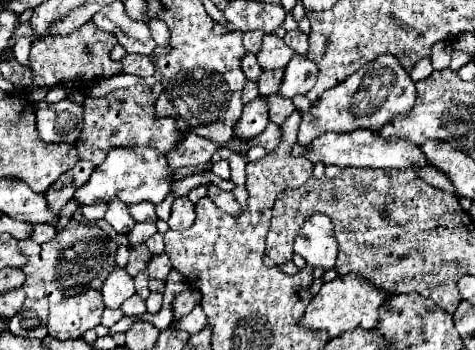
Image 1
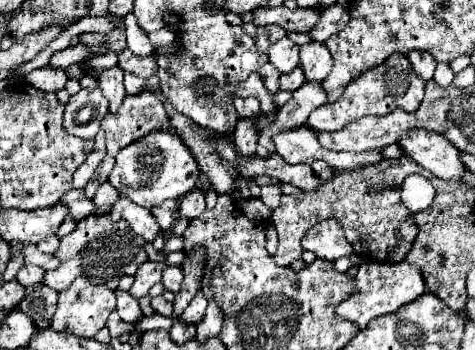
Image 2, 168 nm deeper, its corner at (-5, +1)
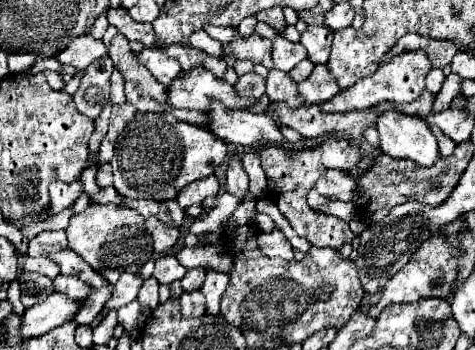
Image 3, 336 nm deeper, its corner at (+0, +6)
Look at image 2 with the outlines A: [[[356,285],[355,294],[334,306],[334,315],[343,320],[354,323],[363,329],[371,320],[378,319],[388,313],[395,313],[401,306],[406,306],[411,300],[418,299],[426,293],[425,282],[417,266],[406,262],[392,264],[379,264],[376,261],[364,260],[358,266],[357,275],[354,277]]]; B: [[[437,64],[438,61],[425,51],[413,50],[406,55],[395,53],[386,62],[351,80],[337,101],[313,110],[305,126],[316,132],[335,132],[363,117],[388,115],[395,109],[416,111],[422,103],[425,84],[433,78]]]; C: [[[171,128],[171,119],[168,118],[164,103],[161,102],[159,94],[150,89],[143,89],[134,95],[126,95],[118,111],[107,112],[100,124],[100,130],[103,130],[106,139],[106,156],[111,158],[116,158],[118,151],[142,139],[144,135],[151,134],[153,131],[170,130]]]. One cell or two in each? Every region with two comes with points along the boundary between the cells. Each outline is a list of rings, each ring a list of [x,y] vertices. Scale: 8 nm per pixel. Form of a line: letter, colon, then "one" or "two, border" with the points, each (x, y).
A: one
B: two, border (406, 55), (411, 67), (425, 82)
C: one

